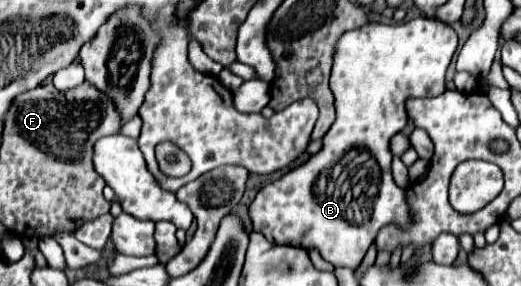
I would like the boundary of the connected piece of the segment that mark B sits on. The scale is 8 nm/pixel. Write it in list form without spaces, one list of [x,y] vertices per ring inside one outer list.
[[[415,17],[401,25],[369,23],[353,29],[337,43],[331,69],[331,89],[335,95],[337,119],[323,137],[323,149],[301,167],[285,173],[281,179],[265,185],[249,205],[253,231],[265,235],[275,245],[317,249],[321,257],[335,267],[357,269],[377,233],[385,225],[407,229],[413,225],[413,209],[407,203],[405,189],[391,177],[389,139],[407,123],[407,97],[437,97],[445,87],[445,71],[457,51],[459,37],[455,29],[439,19]]]

